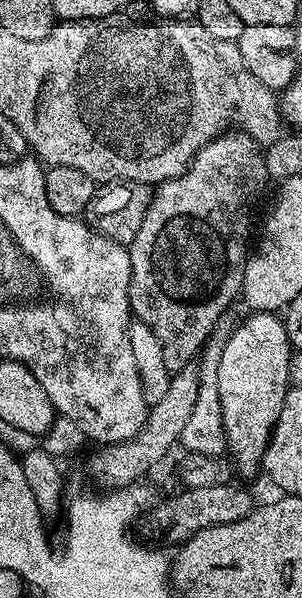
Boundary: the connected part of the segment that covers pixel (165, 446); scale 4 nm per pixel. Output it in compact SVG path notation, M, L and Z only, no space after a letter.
M183 369L171 378L168 393L160 401L149 408L146 424L136 437L123 443L111 443L97 448L98 452L90 459L90 475L99 483L102 489L117 489L129 487L143 477L145 471L150 471L173 447L181 440L184 424L192 413L192 405L196 403L198 392L198 372L194 369Z

